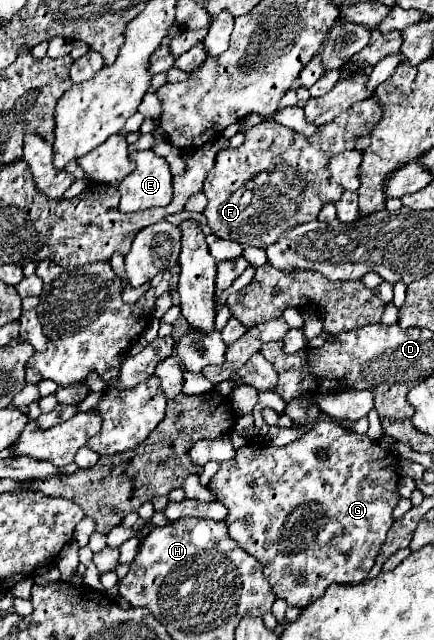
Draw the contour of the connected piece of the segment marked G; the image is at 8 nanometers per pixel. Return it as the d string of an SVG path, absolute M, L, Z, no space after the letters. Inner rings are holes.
M318 421L302 439L286 445L244 445L234 461L224 461L210 481L210 491L228 507L230 537L256 557L276 597L300 609L320 599L332 583L360 583L376 563L378 551L392 527L392 511L402 499L398 493L398 457L380 451L368 435L348 433L336 421Z

